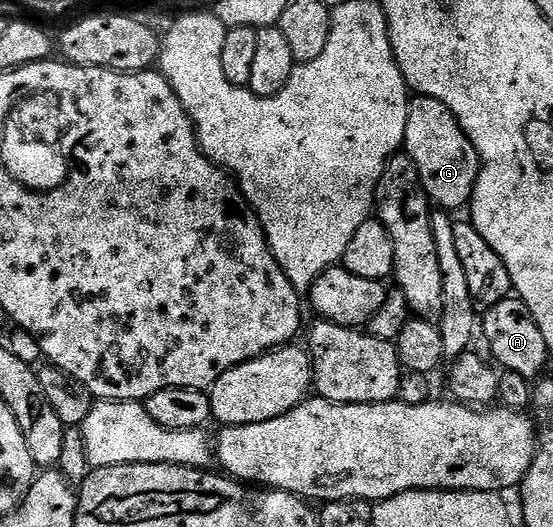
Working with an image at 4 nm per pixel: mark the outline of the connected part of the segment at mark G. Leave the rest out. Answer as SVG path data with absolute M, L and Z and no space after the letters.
M416 95L409 102L403 150L414 161L420 184L437 208L456 213L459 207L467 208L471 204L476 179L480 175L480 158L470 137L466 137L454 113L450 113L442 101Z

